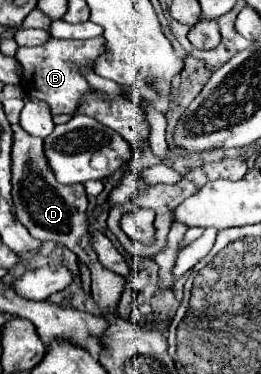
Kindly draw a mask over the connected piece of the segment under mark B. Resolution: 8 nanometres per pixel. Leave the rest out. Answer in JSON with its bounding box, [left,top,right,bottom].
[16,39,106,115]

